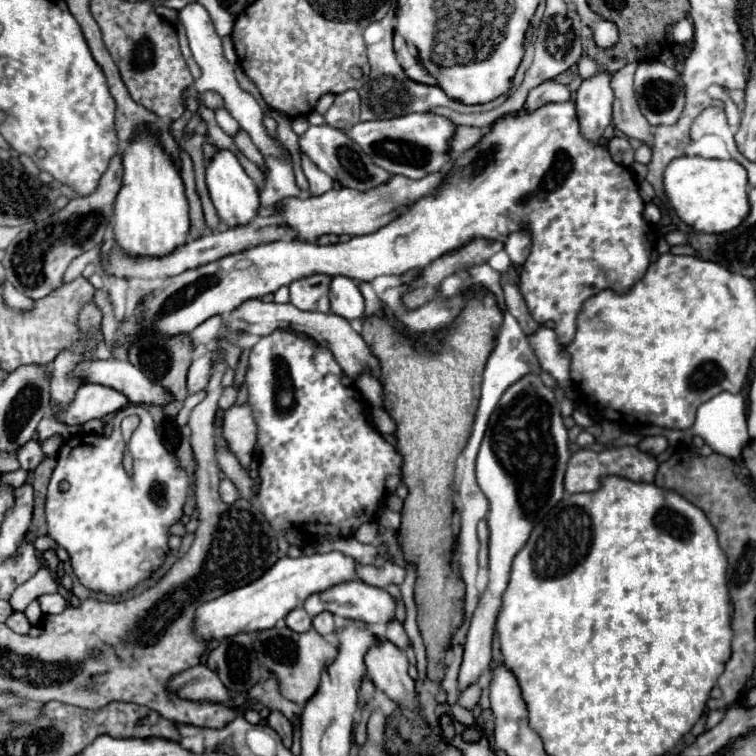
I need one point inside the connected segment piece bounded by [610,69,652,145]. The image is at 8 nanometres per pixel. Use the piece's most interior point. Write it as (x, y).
(626, 116)

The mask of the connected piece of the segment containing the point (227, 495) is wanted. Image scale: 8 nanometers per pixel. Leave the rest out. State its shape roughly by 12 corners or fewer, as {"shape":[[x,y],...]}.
{"shape":[[224,477],[220,481],[220,497],[224,503],[234,503],[238,491],[234,483]]}

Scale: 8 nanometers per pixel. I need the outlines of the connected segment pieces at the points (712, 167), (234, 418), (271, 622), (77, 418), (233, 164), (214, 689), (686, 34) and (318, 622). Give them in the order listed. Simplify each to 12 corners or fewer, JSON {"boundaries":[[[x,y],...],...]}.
{"boundaries":[[[676,157],[664,191],[700,233],[738,227],[746,169],[728,159]],[[250,405],[226,411],[222,437],[248,469],[256,447]],[[344,553],[282,557],[202,603],[204,639],[270,629],[308,595],[354,581]],[[84,383],[54,419],[84,425],[116,413],[128,399],[104,385]],[[216,151],[206,183],[226,227],[260,209],[256,183],[232,151]],[[206,665],[178,673],[170,689],[184,699],[224,703],[230,693]],[[688,19],[672,25],[672,41],[692,39],[694,27]],[[316,615],[312,625],[320,635],[334,633],[334,615]]]}

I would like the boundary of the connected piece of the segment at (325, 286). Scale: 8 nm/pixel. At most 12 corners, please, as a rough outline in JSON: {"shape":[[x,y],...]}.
{"shape":[[316,273],[290,283],[290,303],[328,313],[332,277]]}

